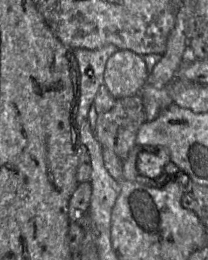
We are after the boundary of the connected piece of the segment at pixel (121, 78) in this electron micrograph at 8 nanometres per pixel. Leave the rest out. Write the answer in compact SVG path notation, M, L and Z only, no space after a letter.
M118 50L106 63L104 85L115 99L140 94L148 71L141 55L130 50Z

